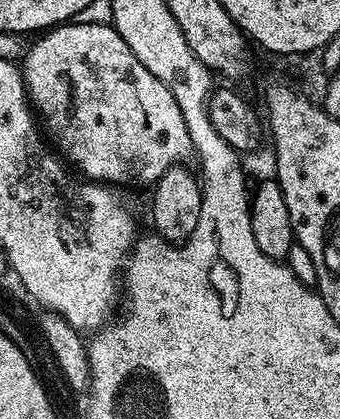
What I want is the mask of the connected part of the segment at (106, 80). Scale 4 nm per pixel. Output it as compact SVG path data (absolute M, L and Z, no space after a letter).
M81 22L60 24L28 44L20 69L29 90L29 101L52 146L84 178L118 189L152 188L167 169L178 166L189 154L194 154L191 133L187 133L183 113L179 113L179 105L171 89L167 89L155 73L149 72L131 49L127 49L127 41L119 37L112 25L108 22Z

